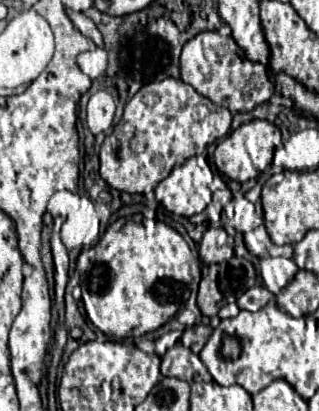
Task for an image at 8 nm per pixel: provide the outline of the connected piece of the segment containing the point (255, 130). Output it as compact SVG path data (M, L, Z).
M252 119L250 123L240 125L236 131L232 131L228 137L224 137L216 151L214 151L214 163L222 175L234 181L248 181L258 177L270 163L278 145L282 145L282 135L279 128L270 121L264 119Z

